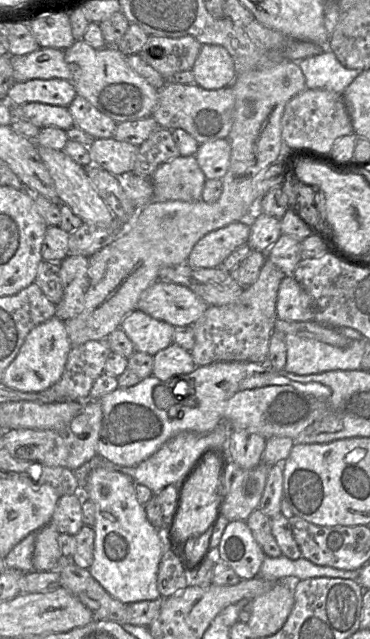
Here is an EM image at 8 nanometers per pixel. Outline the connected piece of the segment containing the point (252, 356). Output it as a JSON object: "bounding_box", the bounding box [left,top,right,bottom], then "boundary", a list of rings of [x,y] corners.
{"bounding_box":[190,258,284,366],"boundary":[[[266,258],[258,279],[244,287],[240,297],[224,306],[209,305],[205,312],[192,325],[195,345],[190,351],[197,366],[209,365],[218,361],[239,361],[266,364],[269,341],[277,319],[276,304],[279,285],[284,272]]]}

